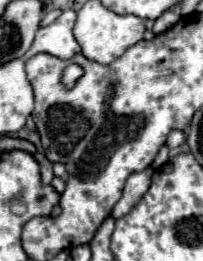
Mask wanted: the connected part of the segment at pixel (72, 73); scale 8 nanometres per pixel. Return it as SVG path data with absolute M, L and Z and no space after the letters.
M67 68L65 72L63 72L63 86L65 88L73 88L75 86L75 82L79 80L83 76L83 70L81 68Z

